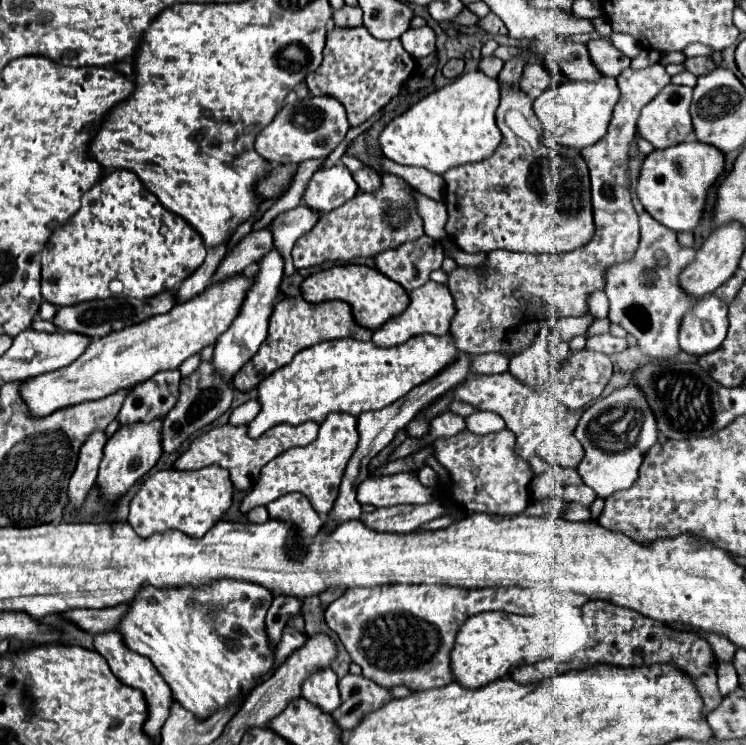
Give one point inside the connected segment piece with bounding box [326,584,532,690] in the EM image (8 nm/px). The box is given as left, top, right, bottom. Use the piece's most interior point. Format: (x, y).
(401, 635)

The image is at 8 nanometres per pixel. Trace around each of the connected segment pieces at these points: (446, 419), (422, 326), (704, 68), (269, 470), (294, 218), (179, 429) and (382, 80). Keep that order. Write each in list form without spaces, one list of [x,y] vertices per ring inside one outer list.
[[[446,412],[444,416],[440,416],[440,418],[436,416],[436,420],[432,420],[430,430],[428,430],[428,434],[426,434],[426,440],[428,440],[428,444],[432,444],[432,440],[436,440],[436,438],[454,436],[454,434],[458,434],[458,432],[462,432],[462,430],[466,430],[464,418],[460,418],[460,416],[454,414],[454,412]]]
[[[428,282],[410,292],[410,308],[406,308],[400,316],[388,320],[388,324],[380,326],[372,336],[372,344],[378,348],[390,348],[390,346],[404,344],[406,340],[410,340],[412,336],[418,336],[418,334],[446,336],[450,332],[450,324],[452,324],[454,316],[456,316],[456,304],[454,304],[454,298],[448,292],[448,288],[438,282]]]
[[[696,56],[696,58],[688,58],[686,62],[686,68],[688,68],[688,72],[692,72],[692,74],[704,74],[704,72],[710,72],[712,68],[714,68],[714,62],[710,60],[710,58],[706,58],[706,56]]]
[[[352,414],[328,416],[324,424],[320,424],[320,434],[312,444],[282,452],[262,468],[256,486],[242,502],[242,512],[248,512],[256,506],[266,506],[272,500],[298,490],[304,496],[308,496],[308,500],[312,502],[312,506],[320,516],[326,516],[334,508],[346,464],[356,452],[356,446],[358,446],[358,418]]]
[[[298,206],[294,210],[282,212],[280,216],[274,218],[272,222],[272,232],[276,232],[276,250],[280,252],[280,256],[284,258],[284,272],[290,276],[296,268],[292,264],[292,248],[296,244],[296,240],[304,234],[308,234],[316,220],[320,218],[320,214],[308,206]]]
[[[202,362],[194,374],[182,378],[180,398],[176,408],[172,408],[162,422],[162,450],[164,454],[176,452],[184,440],[188,440],[194,432],[200,432],[208,424],[212,424],[218,416],[222,416],[232,402],[232,386],[220,384],[220,380],[212,380],[212,362]]]
[[[364,26],[334,28],[328,30],[326,36],[324,60],[318,70],[306,76],[306,84],[312,96],[332,96],[340,100],[348,112],[350,126],[360,126],[406,88],[414,70],[416,60],[402,48],[400,40],[378,40],[368,34]]]

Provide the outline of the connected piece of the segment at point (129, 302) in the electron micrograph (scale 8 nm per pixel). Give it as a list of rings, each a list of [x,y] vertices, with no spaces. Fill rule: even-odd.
[[[166,292],[160,296],[152,296],[152,300],[136,300],[136,298],[126,298],[126,296],[108,298],[108,300],[90,300],[84,304],[58,308],[58,312],[54,316],[54,324],[58,330],[80,332],[80,334],[86,334],[92,338],[100,338],[100,336],[106,336],[108,332],[116,332],[130,324],[138,324],[138,322],[146,320],[146,316],[164,314],[164,310],[170,310],[174,304],[176,304],[176,300],[172,300],[172,294],[166,294]]]

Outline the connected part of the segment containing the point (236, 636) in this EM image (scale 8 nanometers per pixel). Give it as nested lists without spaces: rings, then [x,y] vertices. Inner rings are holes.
[[[220,580],[220,584],[212,584],[212,588],[196,588],[196,592],[192,592],[192,588],[184,588],[184,592],[142,588],[140,596],[130,602],[132,612],[124,616],[118,630],[130,650],[152,660],[166,684],[172,688],[174,698],[204,722],[218,710],[232,706],[236,700],[244,700],[274,668],[276,646],[270,642],[266,632],[266,614],[272,598],[272,592],[264,586],[238,580]]]

